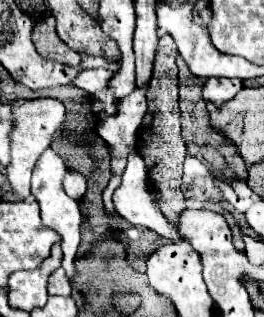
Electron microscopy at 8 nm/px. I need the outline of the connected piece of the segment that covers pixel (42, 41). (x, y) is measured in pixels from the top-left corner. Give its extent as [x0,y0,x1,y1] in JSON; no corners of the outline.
[33,16,81,68]

